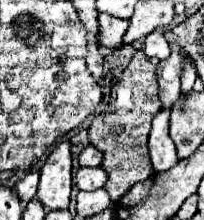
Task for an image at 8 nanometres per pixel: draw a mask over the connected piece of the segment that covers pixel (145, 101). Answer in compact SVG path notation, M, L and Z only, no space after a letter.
M137 50L123 70L119 82L111 88L111 100L107 112L101 112L93 118L89 126L89 142L103 154L101 168L107 172L105 190L113 202L119 202L125 192L129 192L137 182L145 182L153 176L147 138L151 130L151 120L161 110L159 102L159 84L157 84L157 68L149 62L143 50Z

